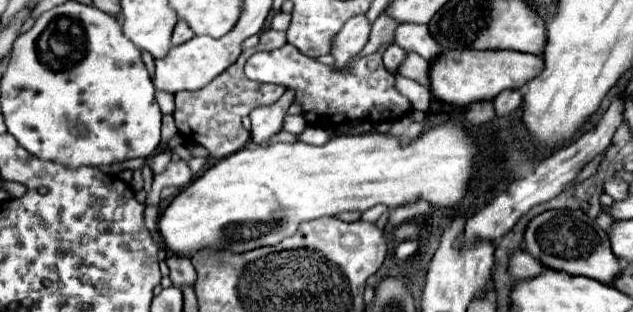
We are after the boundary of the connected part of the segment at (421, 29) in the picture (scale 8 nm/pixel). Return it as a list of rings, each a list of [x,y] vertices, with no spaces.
[[[401,24],[395,32],[395,44],[405,52],[415,52],[427,62],[435,62],[443,54],[443,46],[429,34],[427,24]]]

